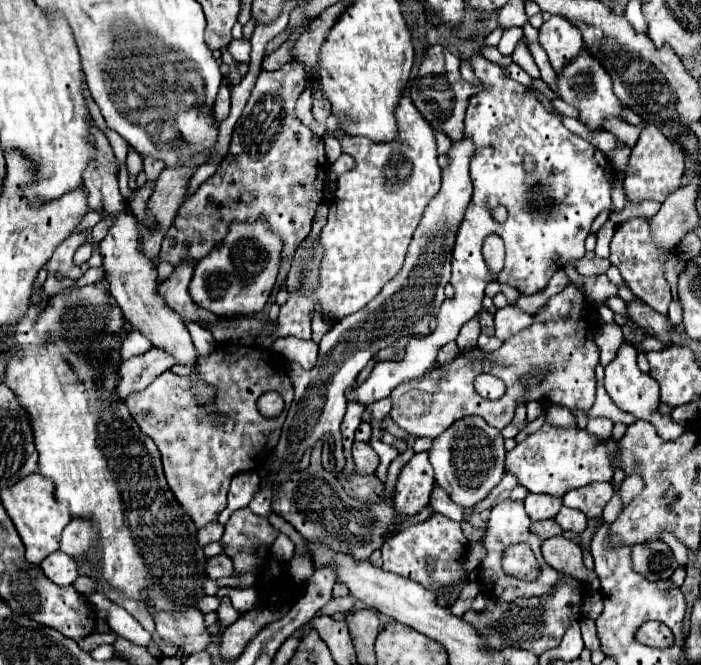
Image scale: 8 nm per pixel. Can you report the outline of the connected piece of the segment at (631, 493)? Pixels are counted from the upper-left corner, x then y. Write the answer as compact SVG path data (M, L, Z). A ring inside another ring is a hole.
M632 475L632 477L626 477L624 483L622 483L622 489L620 489L624 505L626 505L628 501L632 501L640 491L642 491L642 479L640 479L640 475L636 475L636 477L634 477L634 475Z

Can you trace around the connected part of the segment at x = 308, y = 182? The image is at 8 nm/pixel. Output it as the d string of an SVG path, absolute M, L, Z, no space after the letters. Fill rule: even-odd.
M298 61L286 63L278 71L262 71L252 95L238 119L228 155L216 173L178 209L172 227L162 243L160 259L176 265L188 259L198 263L230 231L234 221L268 221L284 247L280 261L292 261L298 245L310 233L310 225L326 187L324 141L294 117L294 105L304 91L306 71Z

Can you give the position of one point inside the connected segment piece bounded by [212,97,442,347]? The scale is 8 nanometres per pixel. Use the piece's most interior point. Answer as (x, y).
(377, 206)

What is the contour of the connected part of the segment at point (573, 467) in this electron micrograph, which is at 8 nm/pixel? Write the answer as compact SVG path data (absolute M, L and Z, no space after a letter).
M544 425L506 455L506 471L514 473L518 477L518 483L524 485L530 493L550 493L558 497L568 489L584 487L586 483L592 483L596 479L612 479L610 457L604 449L604 441L588 435L578 427L554 429Z

